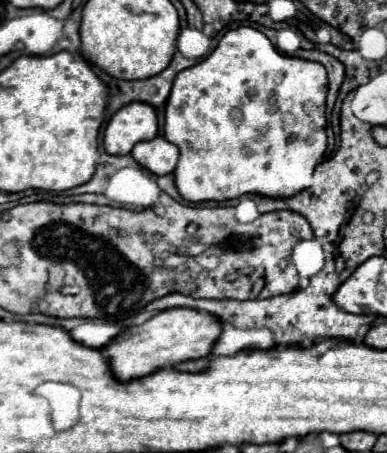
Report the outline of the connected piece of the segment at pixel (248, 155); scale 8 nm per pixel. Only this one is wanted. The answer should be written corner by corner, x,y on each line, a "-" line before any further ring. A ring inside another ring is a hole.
238,27
238,29
228,31
220,39
218,47
202,63
188,67
176,75
168,103
166,103
164,137
170,143
178,145
178,149
180,149
180,161
174,169
176,187
178,187
180,195
186,201
198,203
198,201
228,201
228,199
236,199
244,193
258,193
258,195
266,195
266,197
292,197
300,189
308,189
312,185
312,171
322,161
324,151
326,151
326,113
324,113
326,111
326,91
328,91
326,69
320,63
278,53
274,49
274,45
270,43
270,39
254,27

